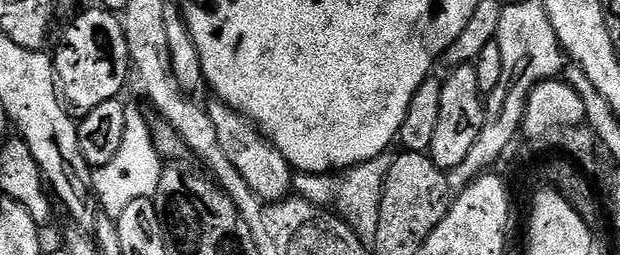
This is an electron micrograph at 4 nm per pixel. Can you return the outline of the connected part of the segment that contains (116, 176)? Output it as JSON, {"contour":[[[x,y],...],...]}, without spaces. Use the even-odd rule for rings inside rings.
{"contour":[[[133,105],[126,106],[126,132],[123,133],[122,144],[119,145],[115,157],[95,171],[95,190],[100,210],[110,215],[110,220],[115,221],[131,205],[131,201],[152,199],[153,194],[159,189],[159,177],[163,170],[163,161],[155,149],[151,137],[150,120],[145,120],[145,115]]]}

